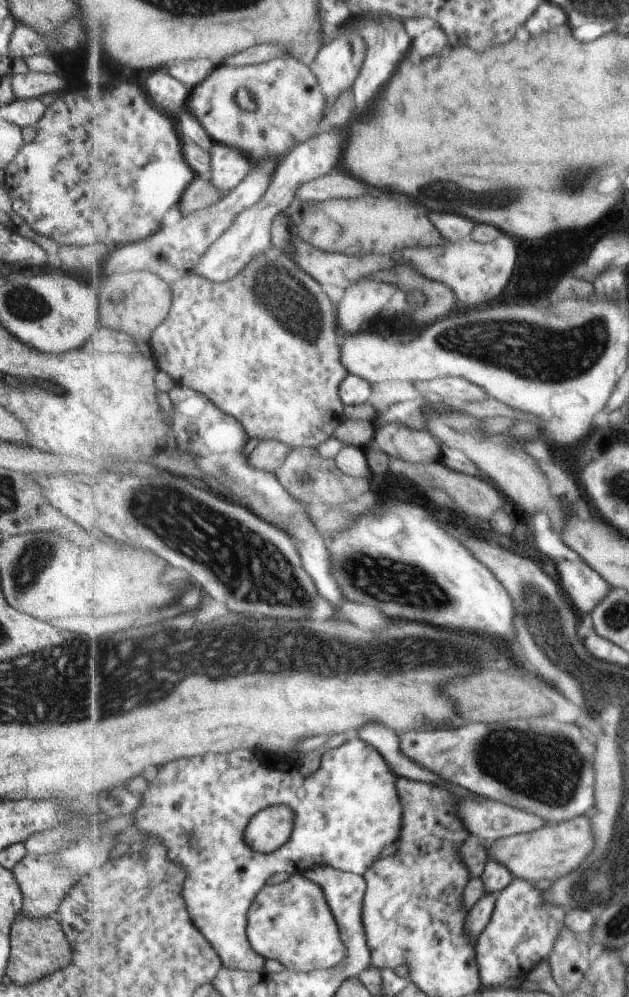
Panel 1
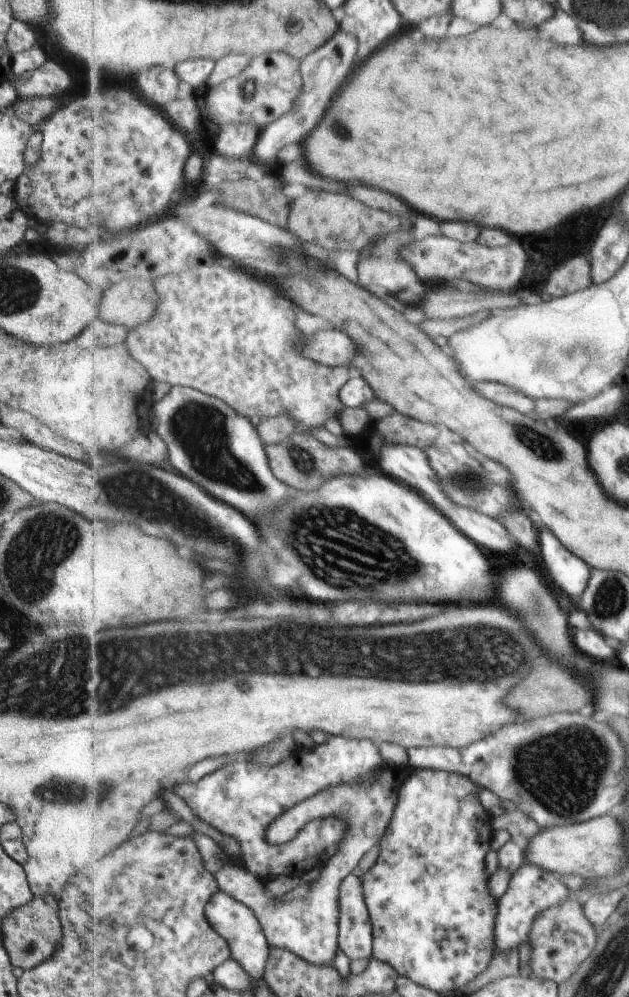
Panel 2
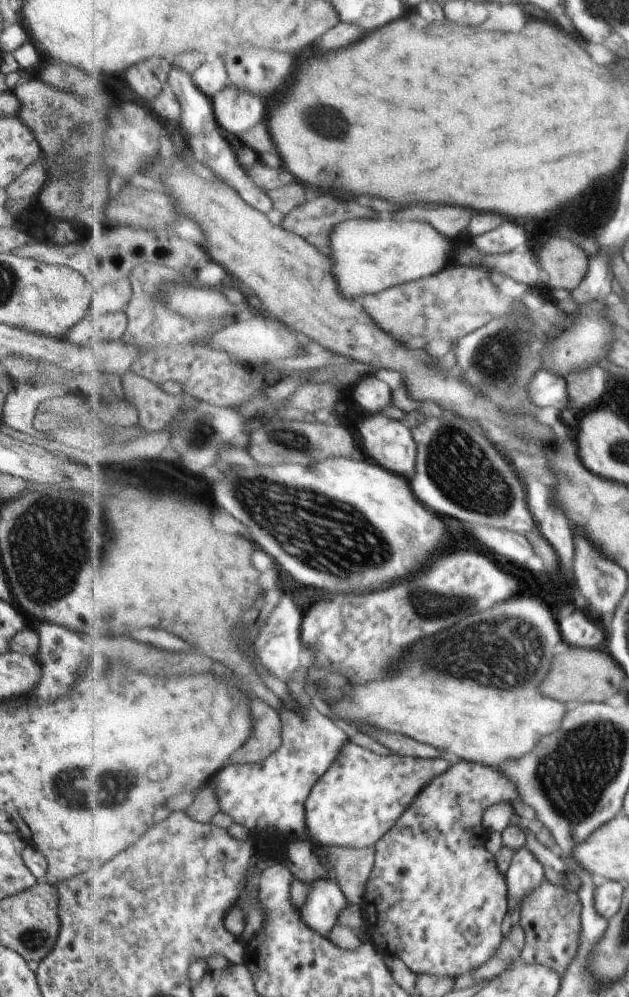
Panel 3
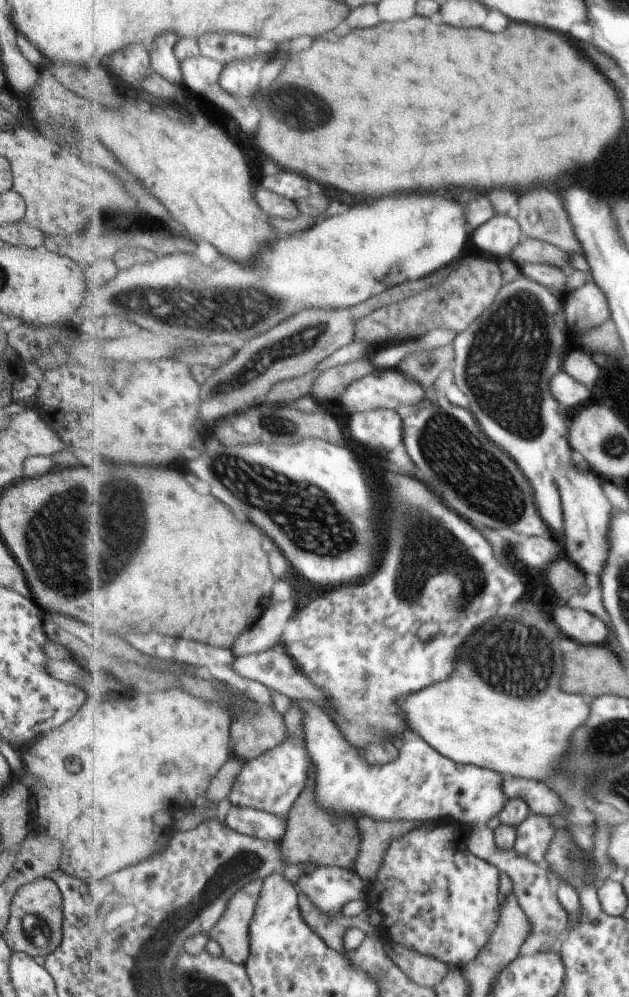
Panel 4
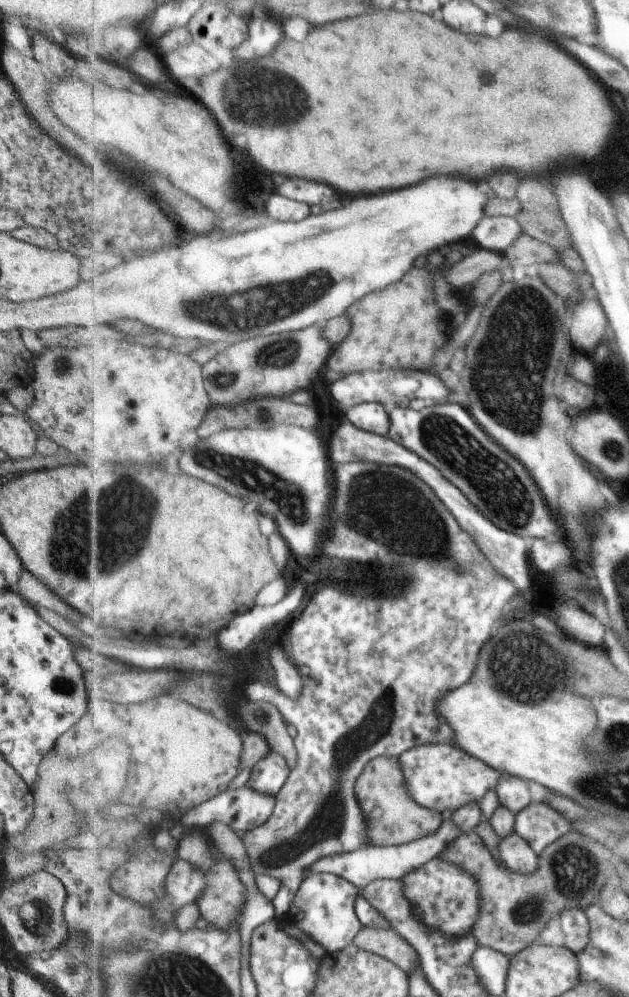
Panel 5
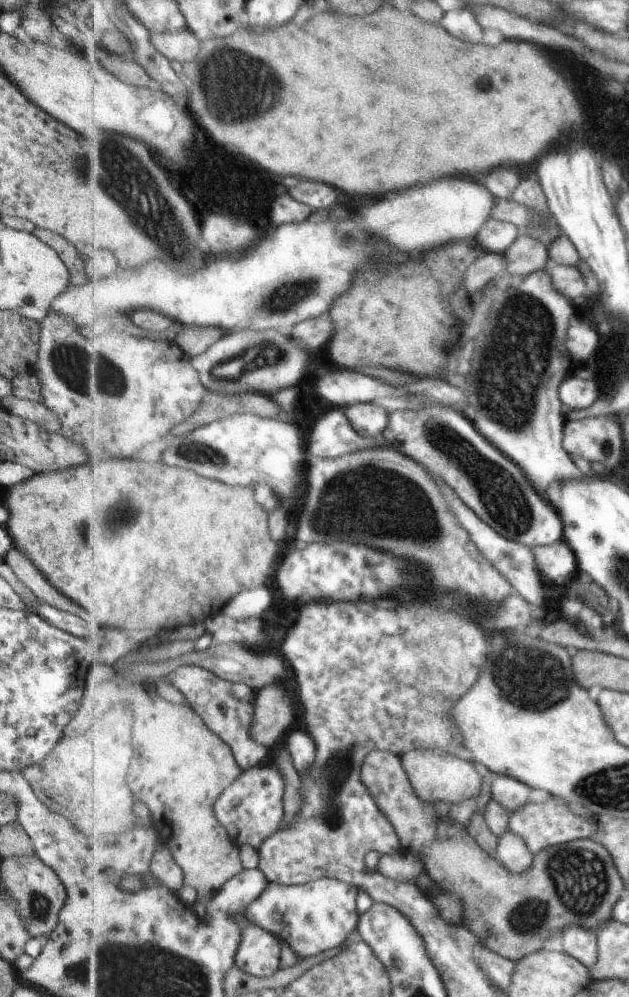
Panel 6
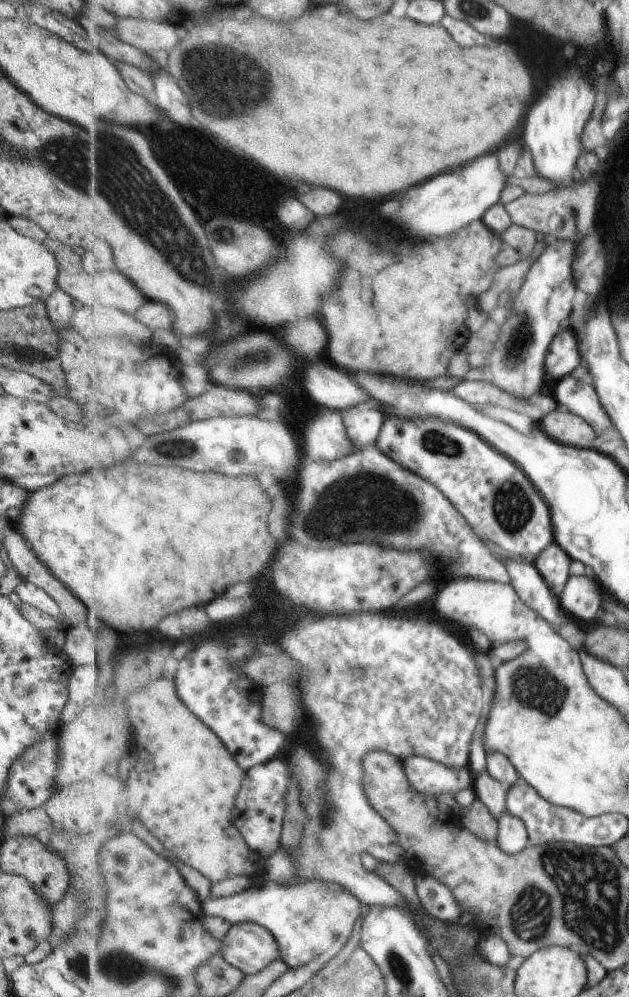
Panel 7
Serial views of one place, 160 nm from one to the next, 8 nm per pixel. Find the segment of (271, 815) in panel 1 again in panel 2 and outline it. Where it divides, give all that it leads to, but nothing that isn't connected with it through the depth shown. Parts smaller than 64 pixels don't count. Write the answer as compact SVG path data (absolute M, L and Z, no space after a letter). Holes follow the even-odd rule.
M385 762L376 781L371 780L368 785L362 785L359 781L333 785L332 788L317 793L315 797L300 802L258 832L258 841L283 844L289 842L308 822L315 819L338 817L348 823L348 836L340 844L336 856L323 866L319 880L312 885L305 885L293 895L289 897L271 895L265 882L256 879L240 865L230 863L216 873L221 891L233 895L252 908L264 929L270 948L289 949L298 954L298 957L321 966L335 964L337 951L341 949L339 948L340 884L346 876L353 874L360 860L384 838L400 801L400 790L405 781L415 772L415 768L410 763L392 765Z

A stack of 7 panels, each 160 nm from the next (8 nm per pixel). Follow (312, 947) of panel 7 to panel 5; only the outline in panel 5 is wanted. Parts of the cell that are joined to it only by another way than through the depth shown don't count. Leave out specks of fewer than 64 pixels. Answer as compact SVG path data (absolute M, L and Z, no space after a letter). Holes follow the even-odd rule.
M317 872L305 877L305 884L297 888L289 904L284 923L295 923L313 937L328 953L338 953L353 944L364 924L356 913L356 900L361 888L331 872Z

